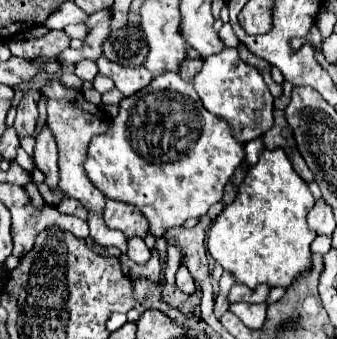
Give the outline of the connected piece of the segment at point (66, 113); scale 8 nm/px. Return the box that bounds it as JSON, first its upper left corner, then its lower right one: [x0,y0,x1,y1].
[41,80,127,254]

